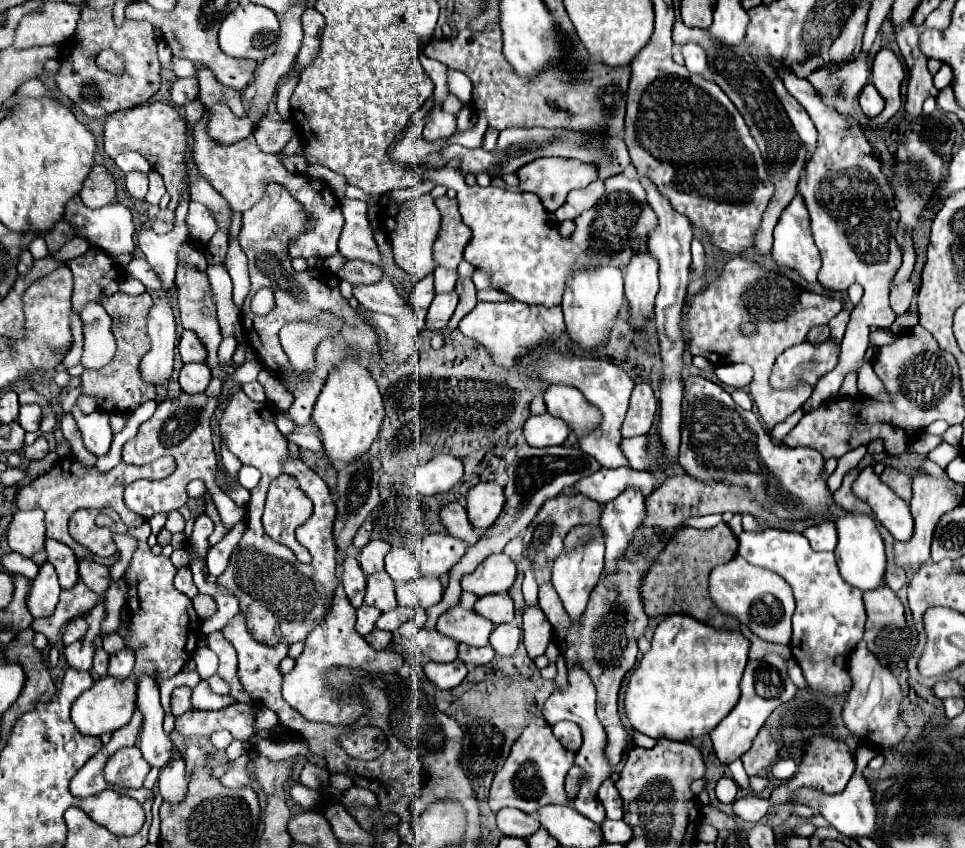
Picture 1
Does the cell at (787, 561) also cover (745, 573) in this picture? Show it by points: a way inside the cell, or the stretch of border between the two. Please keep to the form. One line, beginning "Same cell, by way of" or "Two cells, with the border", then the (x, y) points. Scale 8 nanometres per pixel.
Two cells, with the border (737, 554), (741, 555), (752, 565), (775, 571), (790, 584), (795, 597), (795, 613), (792, 617), (793, 633), (790, 643)

